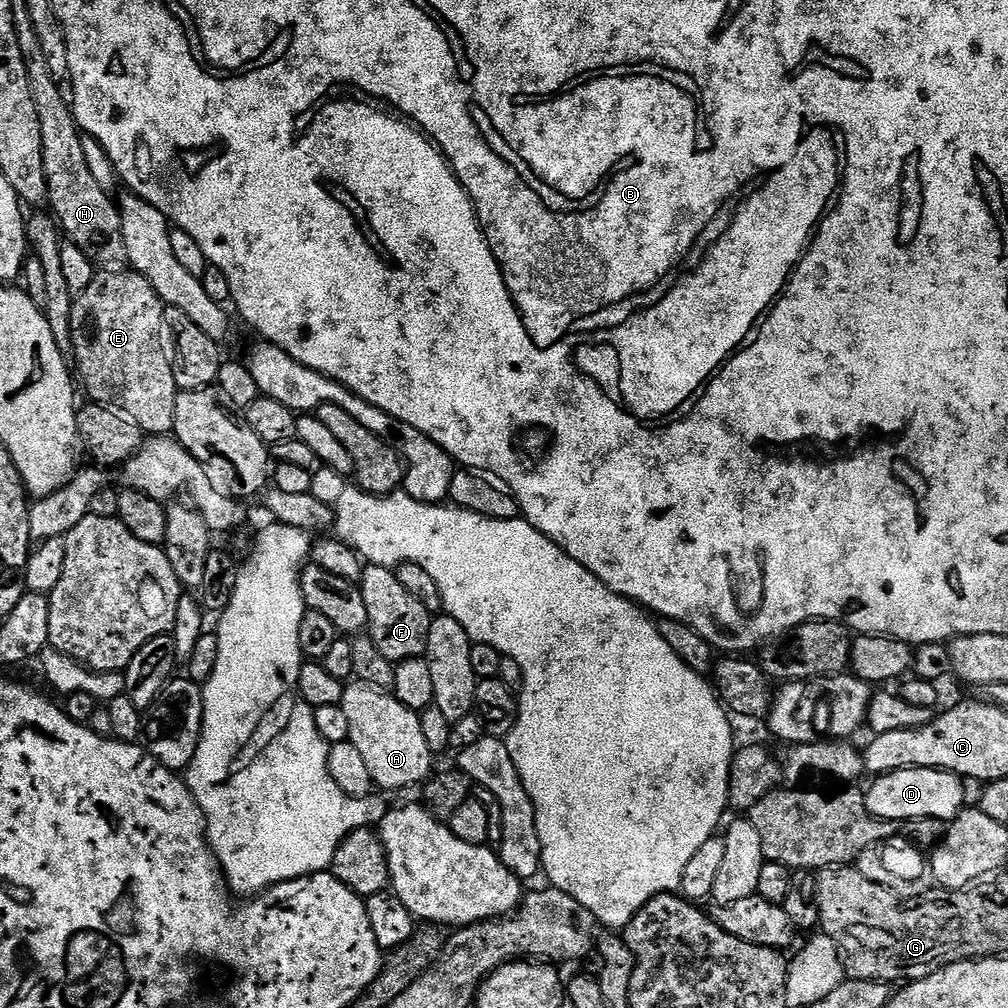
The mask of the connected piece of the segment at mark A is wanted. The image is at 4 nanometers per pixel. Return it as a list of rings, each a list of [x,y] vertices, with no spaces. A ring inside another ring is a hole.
[[[352,682],[345,687],[340,707],[346,710],[346,719],[350,721],[349,741],[362,754],[377,789],[408,788],[411,784],[420,786],[433,775],[434,754],[430,746],[426,746],[419,715],[402,706],[391,691]]]

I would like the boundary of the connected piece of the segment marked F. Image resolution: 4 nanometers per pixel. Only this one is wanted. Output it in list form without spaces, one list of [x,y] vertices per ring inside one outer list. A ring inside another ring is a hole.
[[[368,564],[358,583],[362,602],[366,602],[366,632],[372,637],[374,646],[378,646],[384,657],[393,662],[424,656],[433,617],[426,610],[426,606],[422,606],[422,602],[418,602],[414,594],[409,594],[402,582],[398,582],[395,571],[377,564]]]

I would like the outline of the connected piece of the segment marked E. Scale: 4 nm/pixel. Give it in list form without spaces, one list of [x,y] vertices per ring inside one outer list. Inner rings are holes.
[[[100,270],[90,286],[73,299],[70,310],[70,352],[76,355],[74,368],[88,391],[87,399],[115,408],[156,438],[172,432],[178,391],[174,382],[176,347],[164,317],[165,307],[154,286],[137,272]]]

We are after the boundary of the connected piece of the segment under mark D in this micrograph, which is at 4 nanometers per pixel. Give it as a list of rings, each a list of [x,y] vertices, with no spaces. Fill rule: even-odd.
[[[907,768],[877,776],[873,784],[866,788],[864,801],[874,814],[883,820],[945,820],[951,822],[965,807],[964,788],[961,777],[941,768]]]

